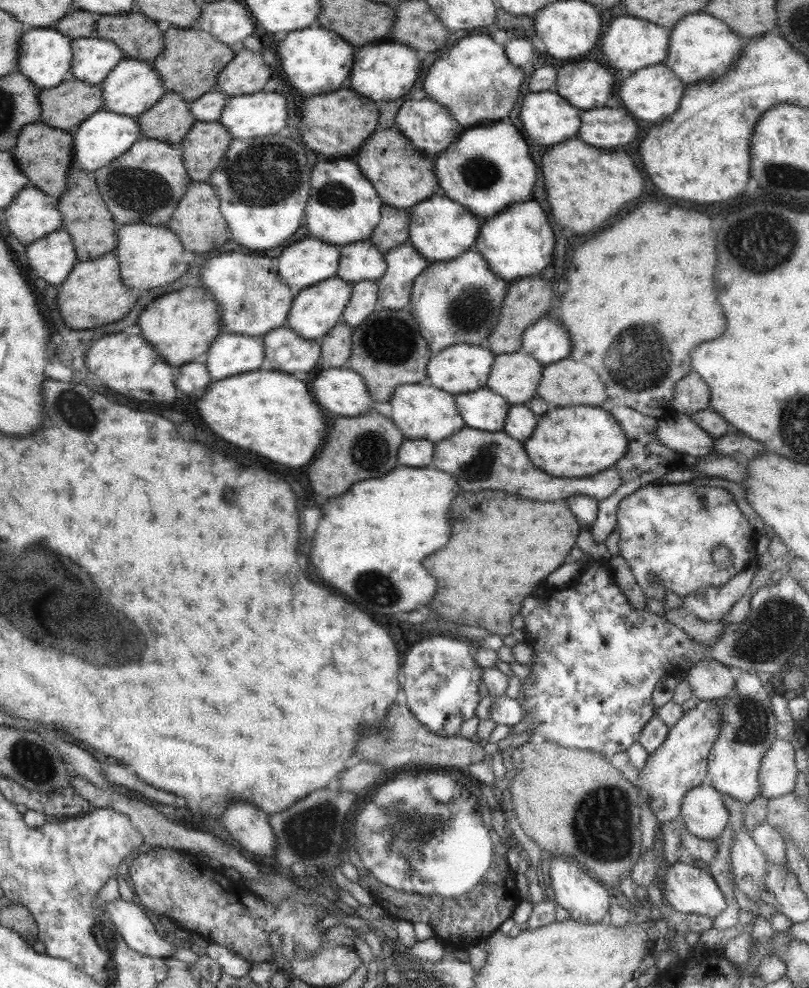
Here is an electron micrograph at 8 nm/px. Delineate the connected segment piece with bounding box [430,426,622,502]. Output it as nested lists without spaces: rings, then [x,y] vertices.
[[[465,426],[451,436],[434,443],[430,466],[451,475],[455,479],[455,484],[463,490],[501,490],[534,501],[558,501],[574,494],[583,494],[599,502],[611,496],[622,483],[615,465],[597,474],[578,479],[546,475],[529,462],[522,443],[513,440],[513,437],[502,430],[487,432]]]

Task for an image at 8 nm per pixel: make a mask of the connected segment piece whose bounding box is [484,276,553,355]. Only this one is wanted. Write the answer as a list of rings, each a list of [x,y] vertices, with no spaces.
[[[537,276],[517,279],[507,284],[503,308],[497,315],[497,322],[493,330],[486,336],[484,344],[494,355],[517,351],[521,344],[521,333],[530,324],[537,322],[543,316],[543,306],[545,306],[545,312],[551,306],[551,298],[553,298],[551,284],[543,282],[539,278],[537,280],[529,280],[529,278],[537,278]]]

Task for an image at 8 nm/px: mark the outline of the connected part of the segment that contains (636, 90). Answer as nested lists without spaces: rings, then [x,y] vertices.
[[[659,63],[657,66],[641,68],[641,70],[633,72],[623,82],[618,82],[617,96],[623,104],[621,107],[627,110],[633,118],[639,118],[645,122],[655,122],[655,120],[671,116],[677,110],[684,86],[685,84],[671,72],[670,68]]]

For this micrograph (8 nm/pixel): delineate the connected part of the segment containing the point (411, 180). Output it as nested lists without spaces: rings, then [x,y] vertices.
[[[395,130],[373,132],[359,148],[355,160],[359,172],[372,184],[383,205],[397,208],[411,208],[418,202],[439,192],[437,179],[433,174],[434,156],[409,144]]]

